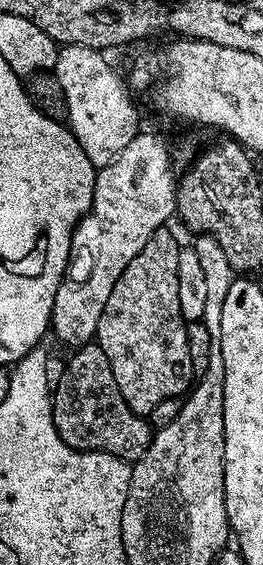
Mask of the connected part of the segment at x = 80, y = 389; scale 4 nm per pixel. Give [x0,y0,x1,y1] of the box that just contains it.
[52,341,154,463]

